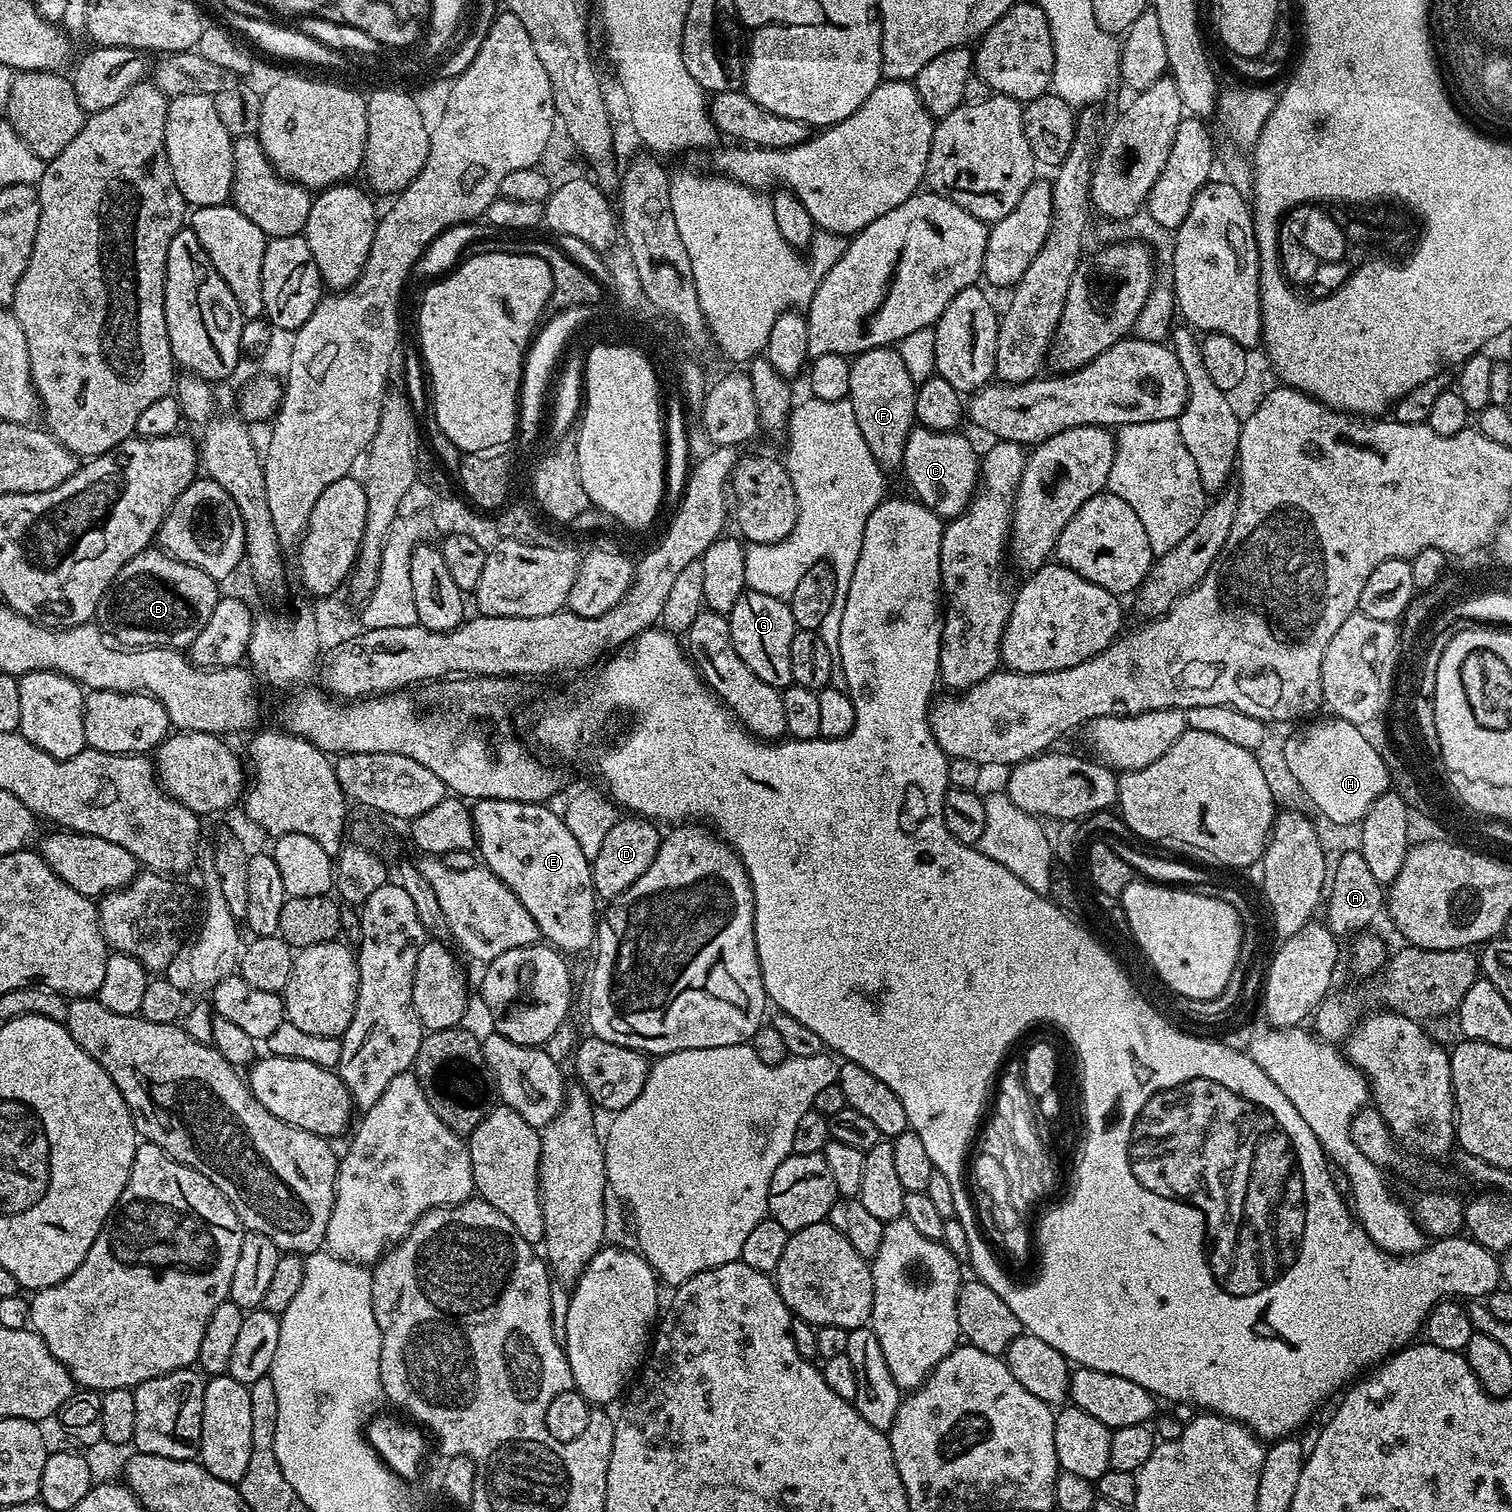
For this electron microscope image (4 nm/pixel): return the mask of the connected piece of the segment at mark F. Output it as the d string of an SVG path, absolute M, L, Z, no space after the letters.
M895 347L875 348L861 352L850 363L850 390L848 399L854 406L854 418L858 430L862 430L864 446L869 457L872 456L884 468L899 469L904 463L904 447L906 438L911 434L916 418L917 381L912 379L906 362Z

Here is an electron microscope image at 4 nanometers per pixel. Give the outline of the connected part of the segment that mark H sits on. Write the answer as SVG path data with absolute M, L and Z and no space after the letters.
M1325 715L1325 720L1313 719L1309 728L1300 728L1284 744L1284 764L1290 775L1296 779L1307 803L1312 803L1332 824L1352 824L1363 820L1366 810L1384 792L1389 791L1388 768L1380 755L1380 749L1373 741L1362 736L1359 726L1346 722L1340 716Z

